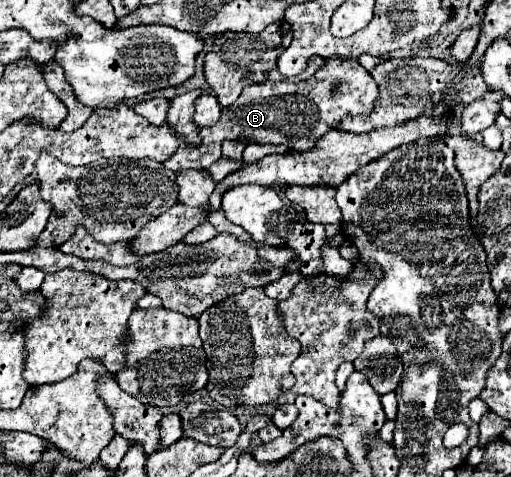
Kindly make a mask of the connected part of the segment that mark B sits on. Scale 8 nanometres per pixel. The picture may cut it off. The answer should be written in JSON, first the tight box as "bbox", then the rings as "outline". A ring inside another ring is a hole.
{"bbox":[164,58,378,172],"outline":[[[328,58],[322,68],[318,68],[316,74],[304,82],[262,82],[246,86],[238,100],[222,110],[222,118],[214,126],[200,128],[202,146],[188,148],[182,138],[178,138],[180,150],[174,154],[174,158],[164,162],[164,166],[172,172],[188,168],[208,170],[214,160],[220,158],[220,144],[234,138],[242,138],[244,144],[284,144],[290,146],[290,150],[304,152],[310,150],[320,136],[334,128],[334,122],[340,122],[340,118],[370,114],[374,108],[374,98],[378,98],[378,86],[356,60]]]}

